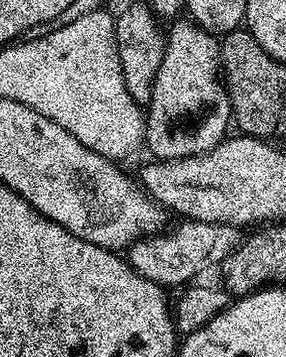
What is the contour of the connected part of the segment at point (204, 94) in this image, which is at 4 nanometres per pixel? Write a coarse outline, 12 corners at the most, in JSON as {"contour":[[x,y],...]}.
{"contour":[[191,19],[166,29],[146,106],[158,161],[210,152],[232,104],[220,41]]}

